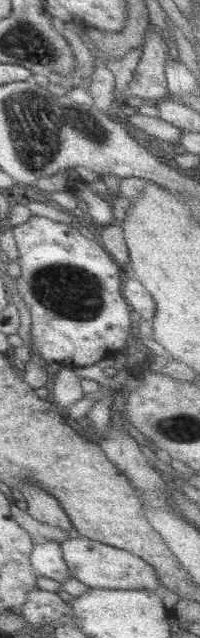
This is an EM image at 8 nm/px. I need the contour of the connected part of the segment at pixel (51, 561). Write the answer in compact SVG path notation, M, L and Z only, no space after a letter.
M53 540L34 544L30 553L30 563L37 576L53 579L60 584L71 578L67 564L61 557L61 548Z

